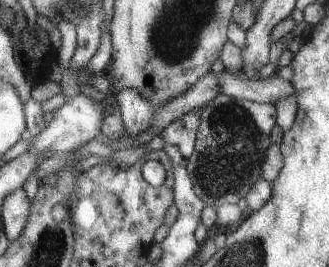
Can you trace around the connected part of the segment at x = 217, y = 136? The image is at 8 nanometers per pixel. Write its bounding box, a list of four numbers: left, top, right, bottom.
[188,93,297,209]

